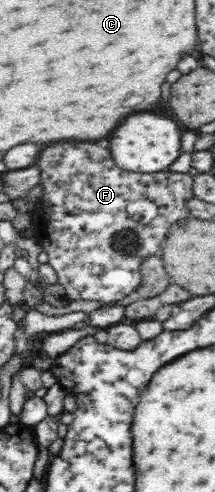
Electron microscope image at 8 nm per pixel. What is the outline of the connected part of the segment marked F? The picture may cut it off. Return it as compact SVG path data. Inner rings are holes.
M90 142L54 144L40 152L34 165L37 165L40 173L41 188L41 196L34 210L36 238L43 252L48 255L47 263L56 271L57 284L64 289L71 302L122 302L140 286L140 264L144 258L160 255L161 244L170 227L190 216L185 202L194 196L191 192L193 178L188 173L168 170L153 173L128 172L112 162L108 150ZM138 200L150 202L154 208L158 206L159 209L154 210L152 218L148 210L142 210L142 214L128 214L128 206Z

